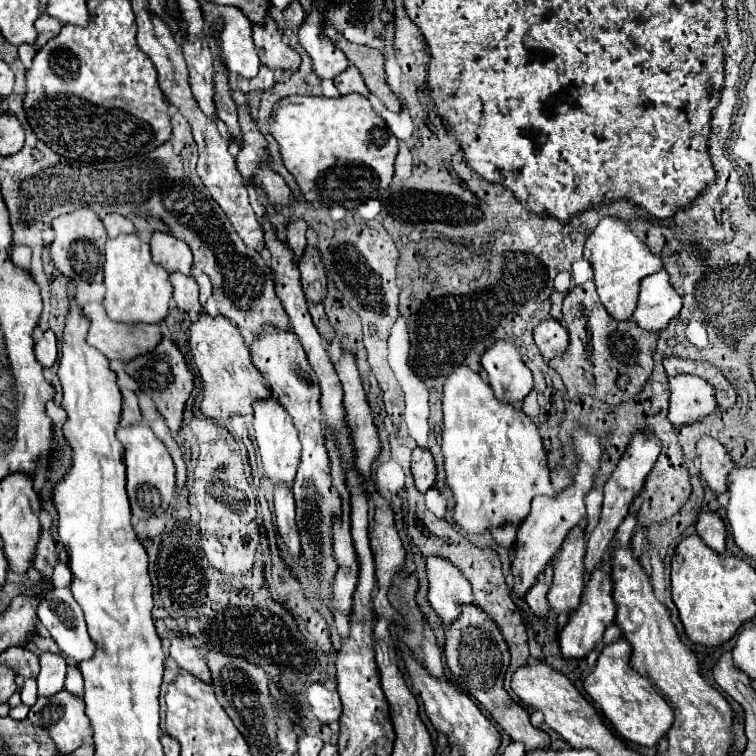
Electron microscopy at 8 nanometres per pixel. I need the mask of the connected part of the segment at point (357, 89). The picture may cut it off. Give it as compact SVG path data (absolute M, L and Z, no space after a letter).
M348 65L346 71L342 71L340 75L334 77L334 85L338 87L340 95L348 95L348 93L360 93L364 97L370 95L368 87L364 85L364 79L360 75L360 71L354 65Z

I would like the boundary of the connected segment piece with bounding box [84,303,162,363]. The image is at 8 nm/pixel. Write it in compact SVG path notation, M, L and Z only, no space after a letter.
M86 303L84 305L84 313L90 317L90 329L88 329L88 345L96 347L98 351L102 351L108 359L116 359L122 363L128 363L140 355L146 355L150 351L154 351L162 339L162 327L160 325L124 325L124 323L116 323L112 319L108 319L104 305L100 303Z

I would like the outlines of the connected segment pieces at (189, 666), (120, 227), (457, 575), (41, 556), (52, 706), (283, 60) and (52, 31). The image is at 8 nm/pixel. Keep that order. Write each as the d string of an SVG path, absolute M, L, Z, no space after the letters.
M174 637L170 641L170 657L178 663L180 669L196 675L198 679L202 679L204 683L210 683L210 669L206 665L206 661L196 653L196 647L188 645L186 641L182 641L180 637Z
M106 215L102 221L110 237L116 237L120 233L136 233L136 227L122 215Z
M430 555L426 559L428 569L428 601L442 617L444 625L452 623L460 613L460 603L472 601L472 587L462 571L448 559Z
M42 529L42 537L40 537L40 543L36 549L34 567L42 579L52 579L52 571L56 565L58 565L58 551L54 545L54 537L48 529Z
M66 689L50 697L38 697L38 701L30 707L28 719L36 727L44 727L52 735L58 751L64 755L72 753L92 737L82 697L76 697Z
M270 13L266 15L266 25L254 25L254 43L262 65L274 71L298 71L300 55L288 43L284 43L284 37Z
M42 13L38 19L36 19L36 31L38 31L38 39L34 43L36 49L42 49L52 37L56 37L62 29L62 23L54 17L50 17L48 13Z

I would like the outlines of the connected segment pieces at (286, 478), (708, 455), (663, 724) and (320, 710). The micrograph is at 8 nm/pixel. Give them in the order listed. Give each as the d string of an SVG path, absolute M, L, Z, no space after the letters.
M270 397L270 399L262 399L254 405L254 435L256 435L256 443L260 449L260 457L262 457L262 465L266 475L270 477L270 481L276 483L288 483L292 485L294 477L296 477L296 469L300 465L300 439L298 439L298 431L294 427L292 417L288 415L288 411L280 405L278 399Z
M706 435L698 443L698 459L700 459L700 473L706 479L708 487L716 495L726 493L726 489L728 489L726 477L734 469L734 465L732 465L728 451L724 449L724 445L720 445L716 439Z
M626 639L604 645L598 655L596 669L584 681L584 689L598 703L598 707L604 711L604 715L612 721L612 725L624 739L652 747L672 727L674 713L668 703L652 689L652 685L630 667L630 655L632 647Z
M314 683L308 689L308 703L312 707L312 713L322 721L322 723L332 723L338 721L342 713L342 701L338 691L330 691L320 683Z

